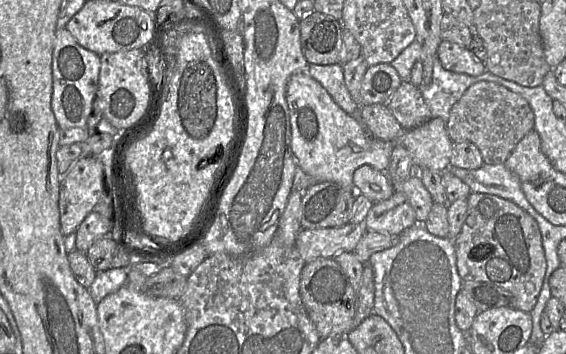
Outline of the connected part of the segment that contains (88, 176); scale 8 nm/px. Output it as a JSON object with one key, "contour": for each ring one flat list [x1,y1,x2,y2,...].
{"contour":[[82,155,60,181,59,213,61,233,75,233,94,210,104,192,103,163,96,156]]}

